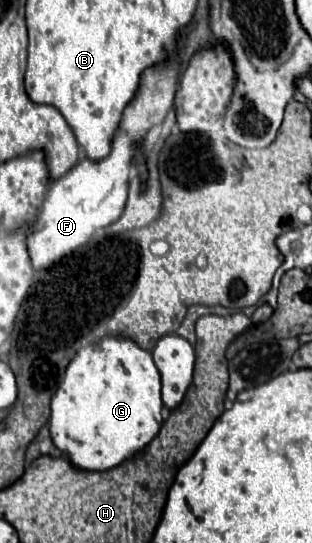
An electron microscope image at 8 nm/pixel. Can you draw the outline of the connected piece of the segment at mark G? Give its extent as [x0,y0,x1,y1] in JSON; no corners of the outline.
[51,336,161,470]

